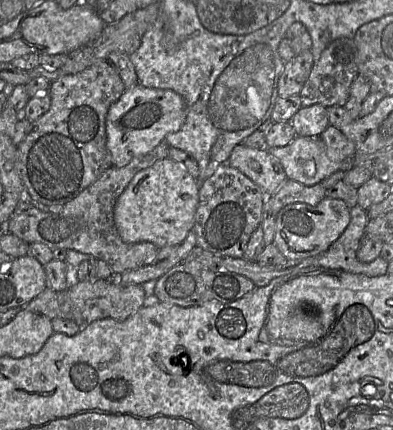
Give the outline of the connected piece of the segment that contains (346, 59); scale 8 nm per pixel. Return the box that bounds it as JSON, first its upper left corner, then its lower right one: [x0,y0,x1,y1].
[301,38,358,107]

